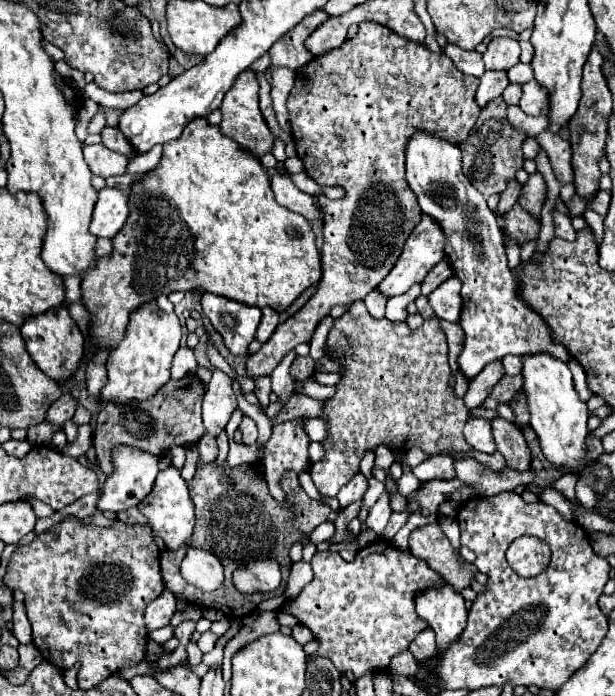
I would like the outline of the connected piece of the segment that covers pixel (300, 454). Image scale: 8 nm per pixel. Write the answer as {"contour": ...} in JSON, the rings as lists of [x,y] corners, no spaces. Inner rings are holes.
{"contour":[[[303,418],[283,422],[273,428],[273,434],[265,444],[265,456],[261,460],[271,492],[281,488],[281,478],[287,470],[297,474],[309,470],[309,442],[311,440],[303,428]]]}

